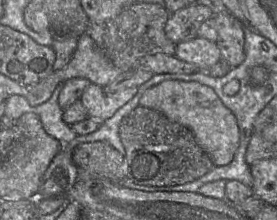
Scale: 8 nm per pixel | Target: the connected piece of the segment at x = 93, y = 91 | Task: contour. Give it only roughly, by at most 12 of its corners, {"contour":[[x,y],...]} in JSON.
{"contour":[[91,83],[80,101],[89,118],[104,122],[138,87],[109,92]]}

